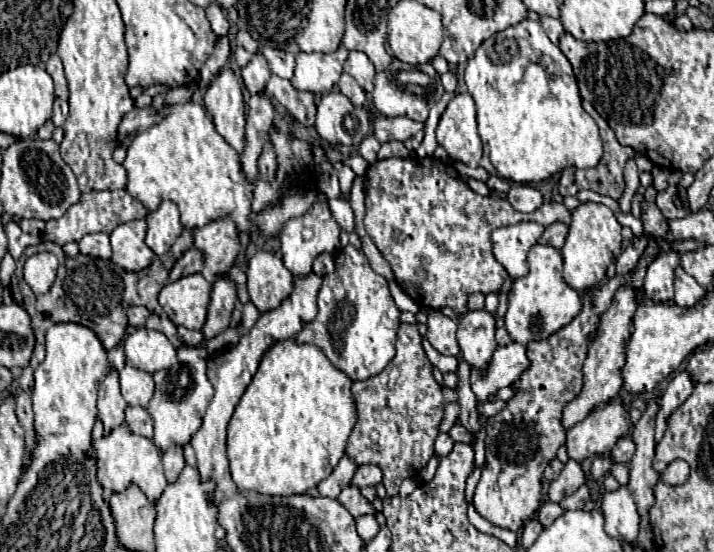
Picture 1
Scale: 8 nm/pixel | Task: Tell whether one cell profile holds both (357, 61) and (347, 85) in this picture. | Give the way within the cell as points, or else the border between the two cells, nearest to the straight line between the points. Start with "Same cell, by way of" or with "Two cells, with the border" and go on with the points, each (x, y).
Two cells, with the border (343, 71), (346, 71), (348, 74), (351, 74), (356, 79), (356, 82), (358, 82), (358, 84), (365, 90), (365, 93), (368, 96), (370, 96)

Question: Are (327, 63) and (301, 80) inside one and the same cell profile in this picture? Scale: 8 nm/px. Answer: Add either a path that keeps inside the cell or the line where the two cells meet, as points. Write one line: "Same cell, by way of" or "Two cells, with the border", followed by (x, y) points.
Same cell, by way of (313, 67)

